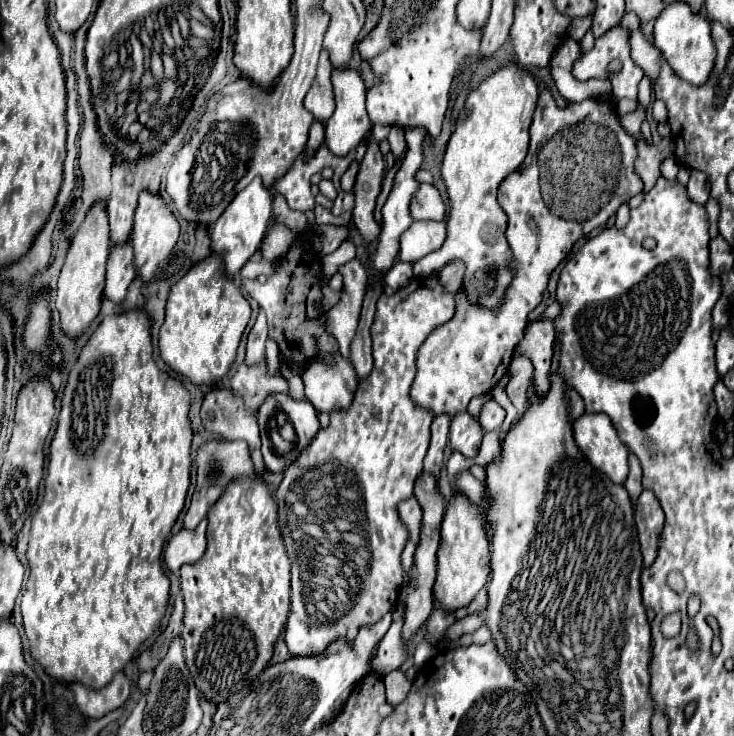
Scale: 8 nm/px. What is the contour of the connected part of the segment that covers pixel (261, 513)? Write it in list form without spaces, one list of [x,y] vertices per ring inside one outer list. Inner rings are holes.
[[[258,477],[234,479],[224,489],[222,497],[208,511],[208,531],[206,531],[206,537],[208,537],[208,547],[206,547],[204,557],[198,563],[190,565],[190,567],[182,567],[182,571],[180,571],[180,589],[182,589],[182,597],[184,597],[184,609],[186,609],[184,611],[184,633],[182,633],[182,639],[184,639],[186,665],[188,665],[190,673],[192,673],[192,677],[194,677],[196,687],[204,693],[204,697],[208,701],[222,703],[222,701],[228,699],[228,695],[232,691],[238,691],[242,685],[246,689],[260,675],[260,671],[266,669],[266,665],[270,661],[272,647],[278,641],[278,637],[282,635],[286,619],[288,619],[288,611],[290,611],[290,561],[288,561],[288,555],[284,551],[284,543],[282,543],[278,521],[276,521],[276,501],[274,501],[268,485],[262,479],[258,479]]]

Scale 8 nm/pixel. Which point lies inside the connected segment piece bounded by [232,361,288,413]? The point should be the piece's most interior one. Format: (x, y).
(253, 384)

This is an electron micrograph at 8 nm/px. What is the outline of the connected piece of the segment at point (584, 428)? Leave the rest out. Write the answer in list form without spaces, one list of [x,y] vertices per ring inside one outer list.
[[[588,415],[572,423],[574,441],[588,463],[614,483],[624,483],[628,475],[628,449],[618,439],[608,415]]]

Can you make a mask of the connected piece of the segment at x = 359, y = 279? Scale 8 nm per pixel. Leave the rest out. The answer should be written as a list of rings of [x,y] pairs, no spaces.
[[[358,259],[338,267],[338,273],[342,275],[342,295],[338,305],[328,311],[328,333],[338,341],[340,355],[348,359],[348,349],[358,325],[368,273]]]

